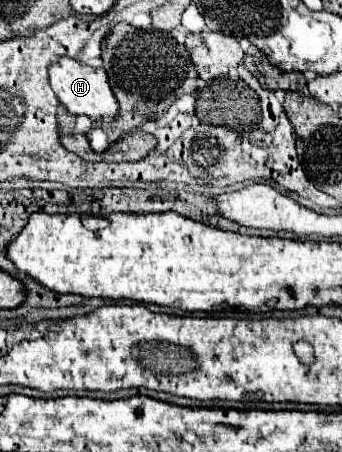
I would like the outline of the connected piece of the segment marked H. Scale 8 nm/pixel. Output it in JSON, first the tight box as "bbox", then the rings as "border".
{"bbox":[49,58,119,120],"border":[[[61,58],[49,66],[49,82],[59,102],[75,116],[83,114],[83,116],[89,116],[91,120],[111,120],[119,112],[117,98],[111,92],[105,70],[101,68],[91,68],[73,58]]]}

